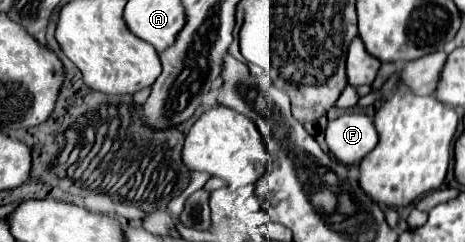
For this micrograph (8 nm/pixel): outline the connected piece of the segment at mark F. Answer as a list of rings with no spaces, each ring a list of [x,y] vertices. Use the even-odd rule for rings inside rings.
[[[346,112],[340,118],[328,122],[326,144],[336,160],[348,166],[360,162],[376,148],[378,132],[366,114]]]

